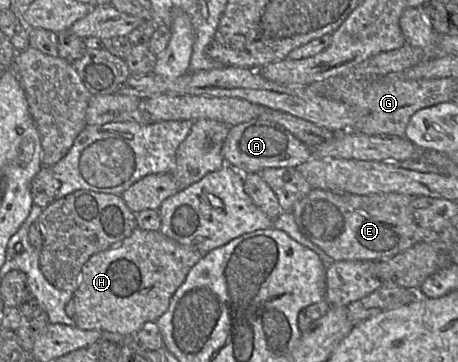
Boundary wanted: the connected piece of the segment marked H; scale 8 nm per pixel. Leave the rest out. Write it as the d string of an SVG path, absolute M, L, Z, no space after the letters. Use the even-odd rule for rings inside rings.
M136 228L122 242L92 255L82 266L79 284L72 296L75 307L72 318L76 327L82 330L134 335L144 323L156 322L167 311L172 296L203 255L196 249L165 236L160 231Z

